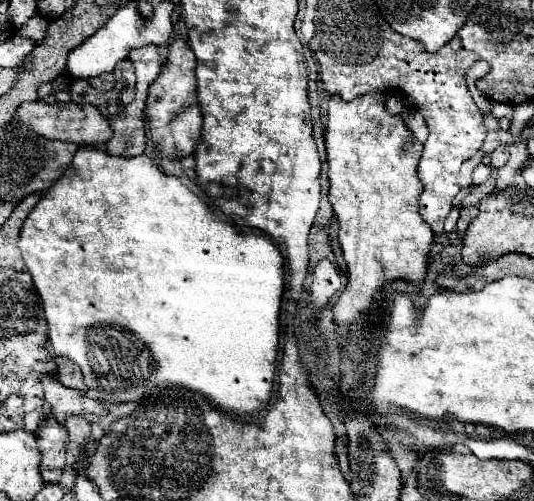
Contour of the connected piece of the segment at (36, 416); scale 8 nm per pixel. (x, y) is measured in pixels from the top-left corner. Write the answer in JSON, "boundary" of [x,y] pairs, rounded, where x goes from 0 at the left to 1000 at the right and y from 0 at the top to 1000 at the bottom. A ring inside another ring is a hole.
{"boundary":[[[79,818],[49,822],[49,830],[45,830],[45,858],[56,862],[56,866],[67,866],[67,858],[75,854],[79,838],[82,838],[82,822]]]}

